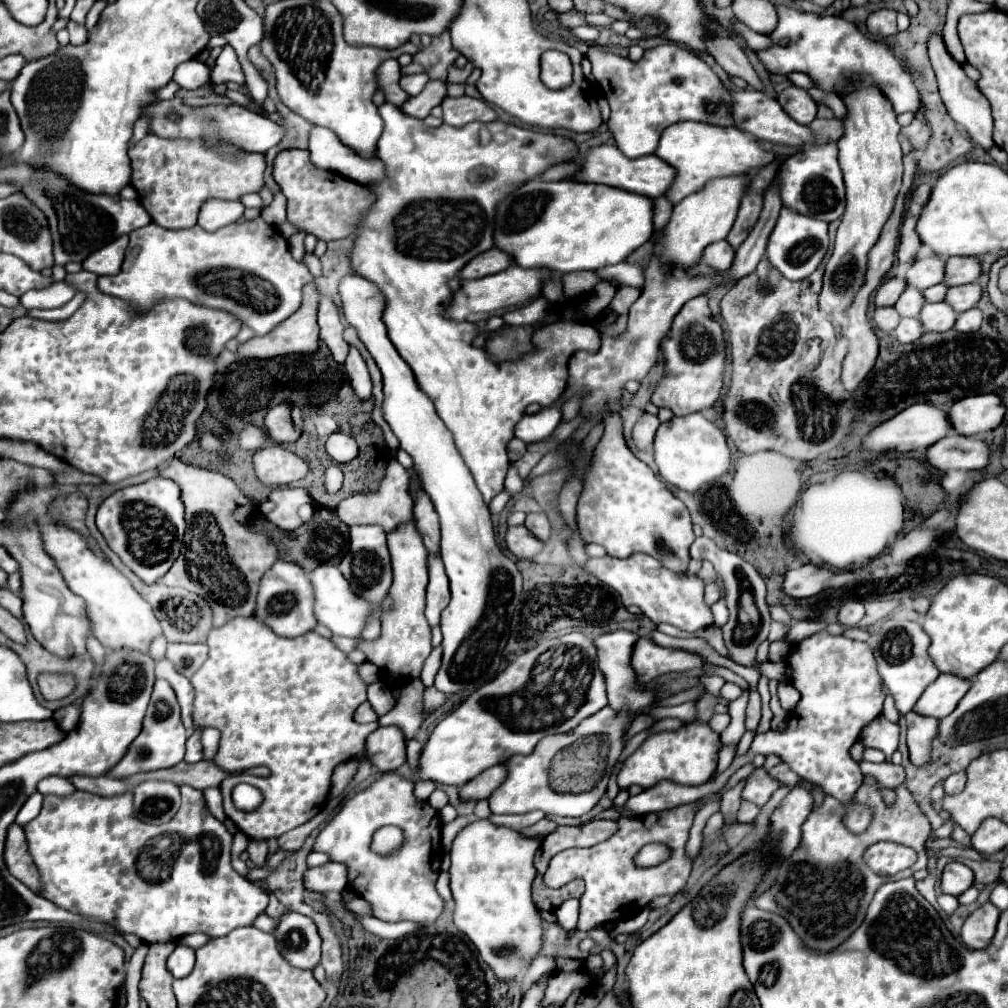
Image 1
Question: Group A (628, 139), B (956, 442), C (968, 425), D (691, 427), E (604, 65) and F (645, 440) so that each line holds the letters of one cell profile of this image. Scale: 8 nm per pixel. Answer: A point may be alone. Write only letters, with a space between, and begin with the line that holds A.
A E
B
C
D
F

